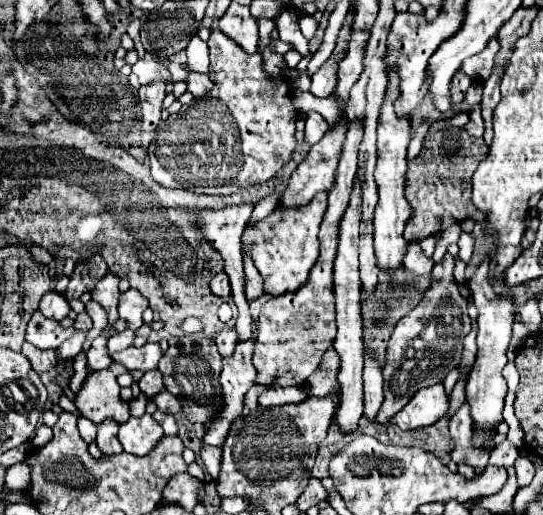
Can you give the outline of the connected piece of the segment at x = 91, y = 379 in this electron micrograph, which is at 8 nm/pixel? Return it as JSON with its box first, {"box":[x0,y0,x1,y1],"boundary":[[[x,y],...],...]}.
{"box":[73,362,131,423],"boundary":[[[113,362],[108,369],[89,373],[73,399],[77,411],[89,417],[93,423],[101,423],[107,417],[125,423],[131,413],[129,405],[119,399],[121,387],[117,383],[117,377],[125,372],[124,366]]]}

